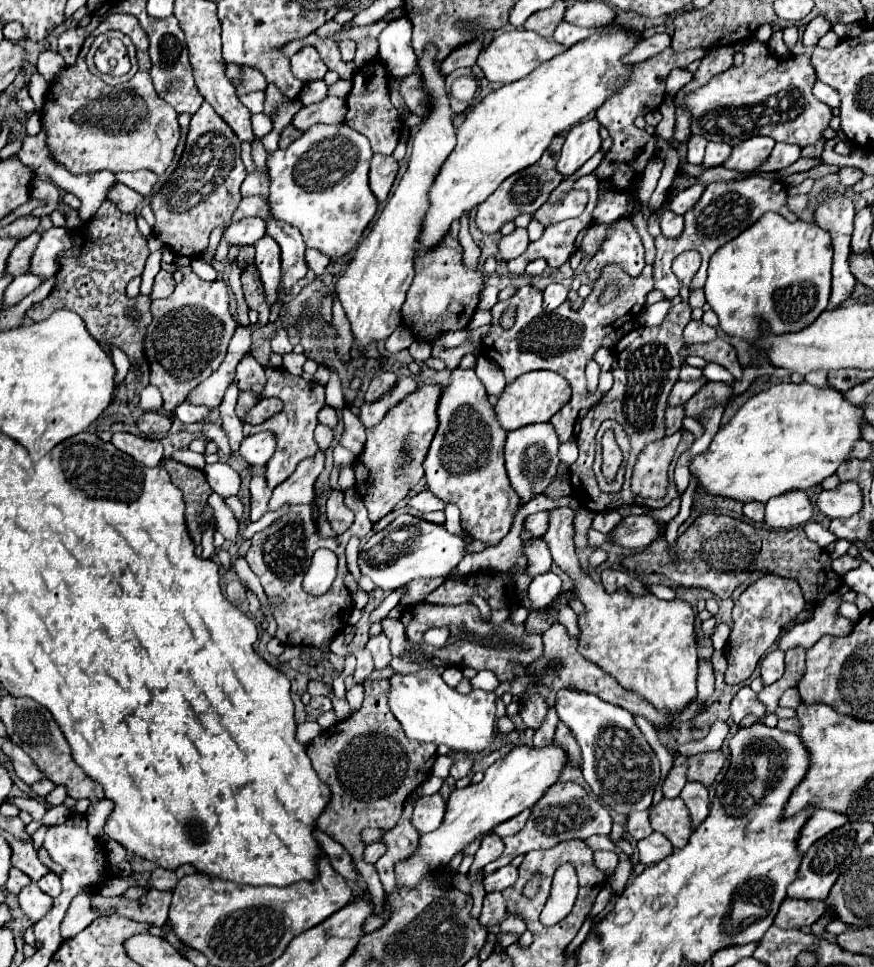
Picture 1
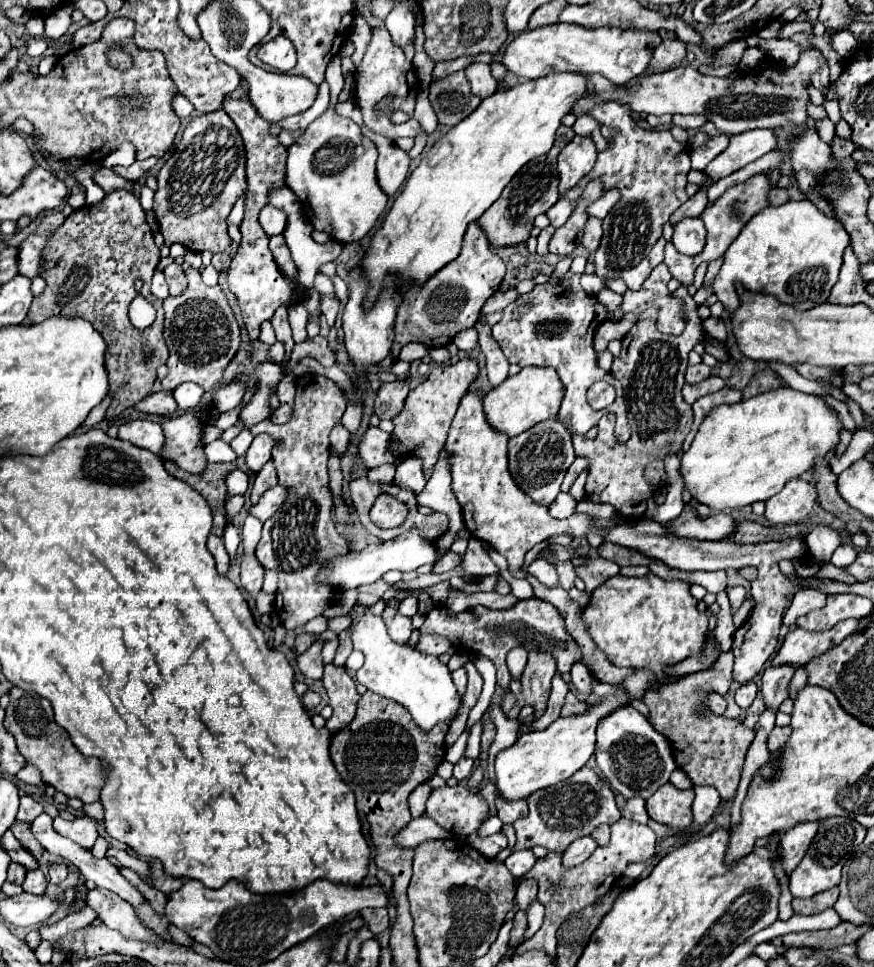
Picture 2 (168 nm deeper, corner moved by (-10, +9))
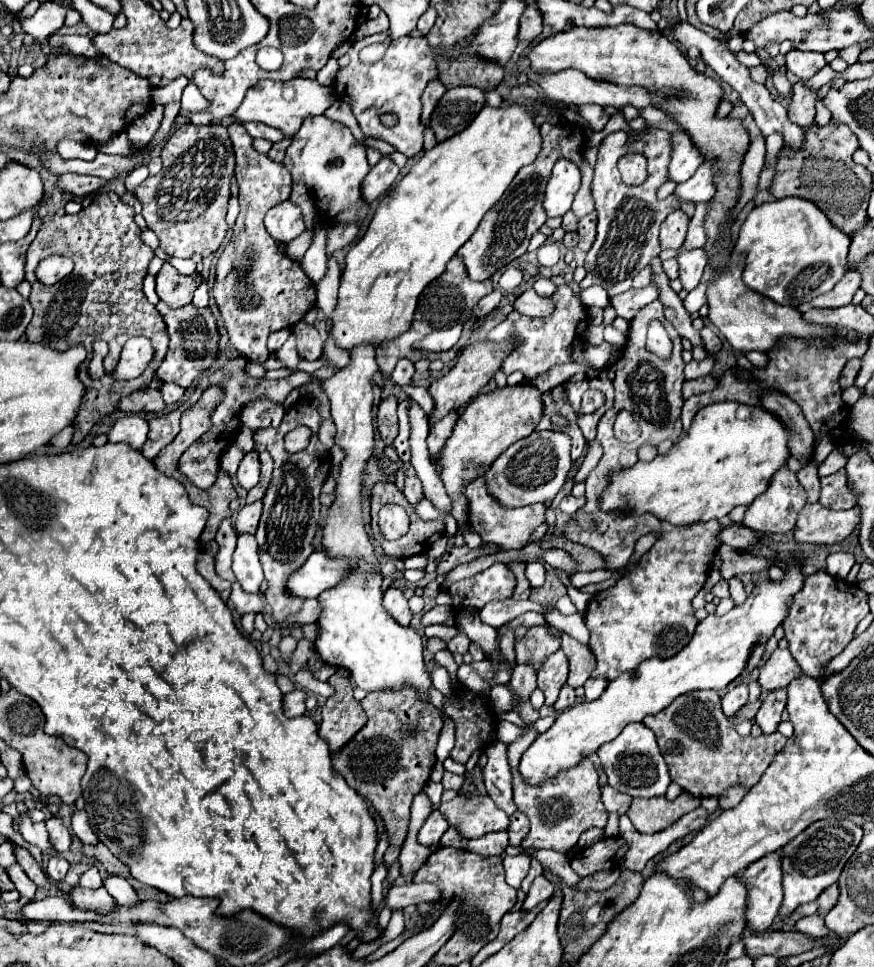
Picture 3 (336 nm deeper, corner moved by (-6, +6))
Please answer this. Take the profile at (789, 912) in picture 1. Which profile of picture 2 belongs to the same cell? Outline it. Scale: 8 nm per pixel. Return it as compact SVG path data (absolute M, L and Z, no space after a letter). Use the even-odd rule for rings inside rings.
M828 889L810 899L794 899L792 907L794 907L794 913L814 915L814 913L820 913L820 911L832 907L836 903L836 899L838 899L838 889Z

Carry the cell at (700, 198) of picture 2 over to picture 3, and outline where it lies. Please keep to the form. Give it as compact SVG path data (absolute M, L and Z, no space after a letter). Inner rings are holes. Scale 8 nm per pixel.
M674 210L660 228L660 242L662 248L674 248L678 250L684 244L684 236L688 230L688 222L690 218L682 212L682 210Z

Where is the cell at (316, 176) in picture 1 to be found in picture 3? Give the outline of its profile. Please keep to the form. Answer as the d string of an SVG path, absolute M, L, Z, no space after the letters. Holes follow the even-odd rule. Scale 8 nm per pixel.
M312 116L304 120L286 150L284 164L294 182L306 184L312 192L320 216L330 224L362 224L368 216L370 204L362 196L362 180L368 174L366 148L356 142L352 132L326 116Z

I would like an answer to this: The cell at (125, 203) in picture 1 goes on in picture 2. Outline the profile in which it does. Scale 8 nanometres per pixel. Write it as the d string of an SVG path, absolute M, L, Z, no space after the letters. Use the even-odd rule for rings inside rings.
M100 167L96 173L94 173L94 183L100 185L106 193L112 193L116 189L126 189L126 191L132 191L132 183L122 179L120 175L116 175L112 169L108 167Z

